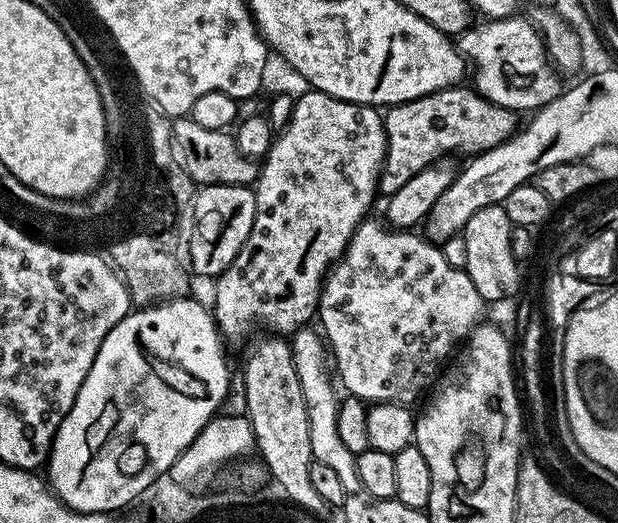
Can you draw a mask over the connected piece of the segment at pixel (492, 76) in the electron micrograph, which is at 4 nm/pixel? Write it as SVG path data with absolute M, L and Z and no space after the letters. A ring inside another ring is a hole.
M504 16L502 20L487 18L472 23L467 31L459 33L457 47L473 72L475 68L473 88L476 92L510 112L531 114L553 102L553 98L564 91L565 84L559 81L560 73L548 55L538 27L532 21L530 24L522 20L521 16Z

